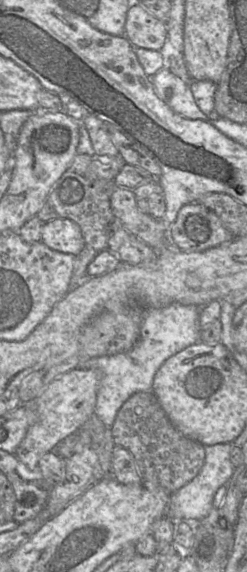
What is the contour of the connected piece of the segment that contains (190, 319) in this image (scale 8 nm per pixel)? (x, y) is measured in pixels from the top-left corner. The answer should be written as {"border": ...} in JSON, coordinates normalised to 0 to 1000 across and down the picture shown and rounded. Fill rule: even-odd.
{"border":[[[700,530],[652,540],[591,542],[567,566],[563,593],[530,612],[320,635],[324,645],[385,645],[413,654],[385,724],[429,747],[453,748],[482,715],[534,691],[615,680],[632,650],[680,626],[810,598],[810,540],[781,533]]]}

